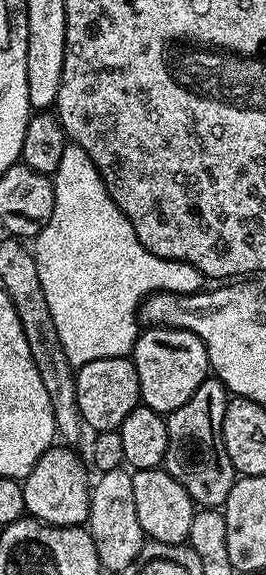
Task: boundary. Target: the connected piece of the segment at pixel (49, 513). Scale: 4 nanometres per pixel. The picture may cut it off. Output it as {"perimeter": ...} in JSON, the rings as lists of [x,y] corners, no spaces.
{"perimeter":[[[53,444],[22,479],[26,511],[31,517],[50,526],[84,526],[87,523],[90,470],[74,451],[67,445]]]}

